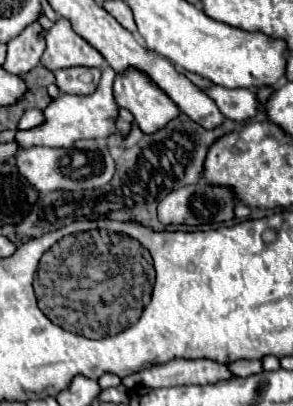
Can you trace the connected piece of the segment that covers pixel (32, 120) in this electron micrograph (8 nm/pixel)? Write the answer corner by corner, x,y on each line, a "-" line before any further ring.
26,110
26,114
22,116
18,128
20,130
28,130
28,128
34,128
34,126
42,124
42,120
44,120
44,116
42,116
40,110

